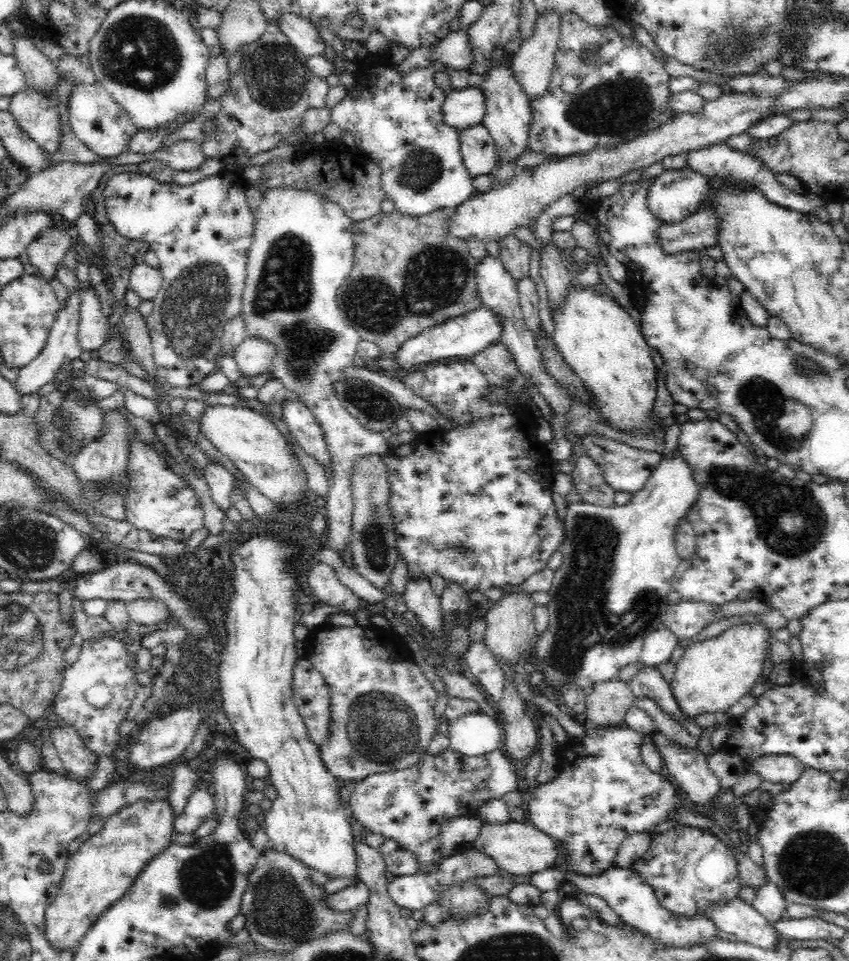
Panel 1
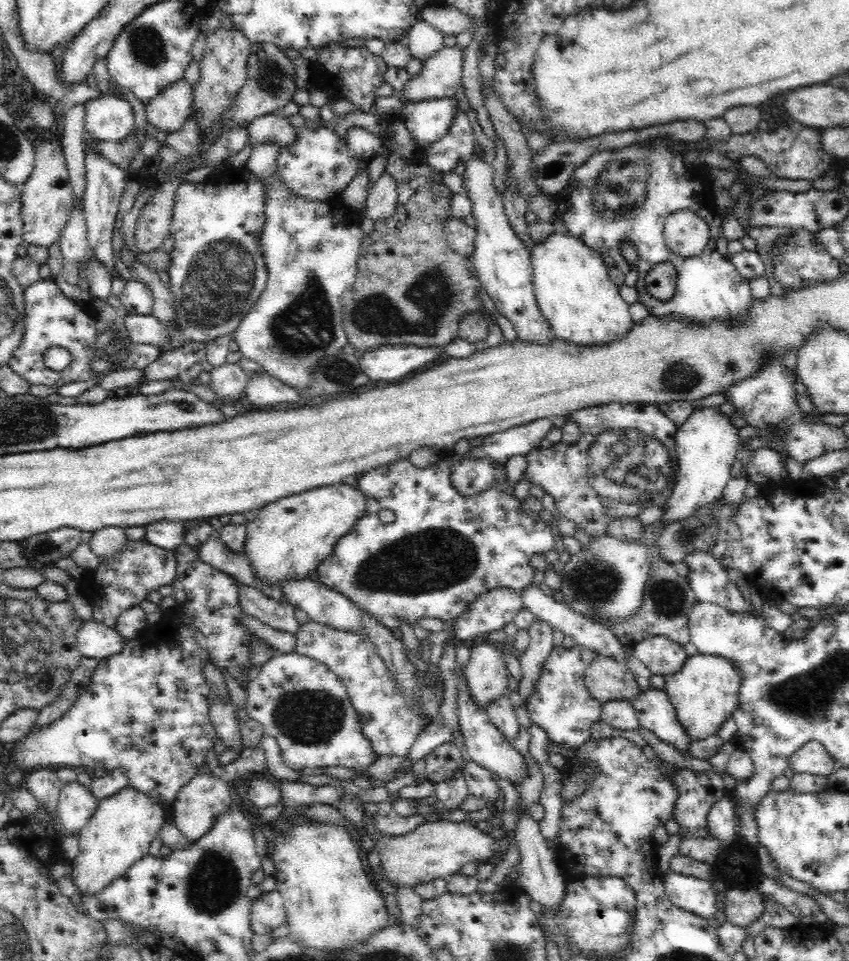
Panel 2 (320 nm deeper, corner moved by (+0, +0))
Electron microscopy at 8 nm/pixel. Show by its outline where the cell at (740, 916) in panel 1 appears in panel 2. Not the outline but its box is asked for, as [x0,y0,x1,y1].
[661,870,719,921]

